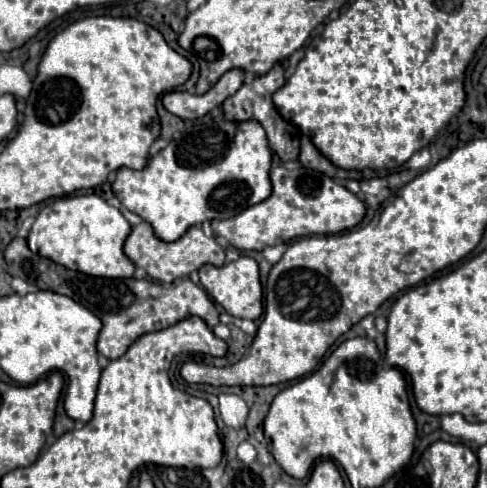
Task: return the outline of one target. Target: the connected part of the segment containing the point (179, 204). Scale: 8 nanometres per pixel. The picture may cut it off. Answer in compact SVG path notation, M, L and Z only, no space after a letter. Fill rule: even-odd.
M211 114L191 122L191 130L183 132L181 138L171 140L167 148L157 152L149 166L142 170L119 168L117 178L113 182L115 196L143 220L147 220L155 234L165 242L179 240L187 228L199 226L205 220L215 218L233 218L245 208L259 204L271 192L269 168L271 168L271 150L265 136L263 126L257 120L243 120L243 122L229 122L225 118L217 120Z

